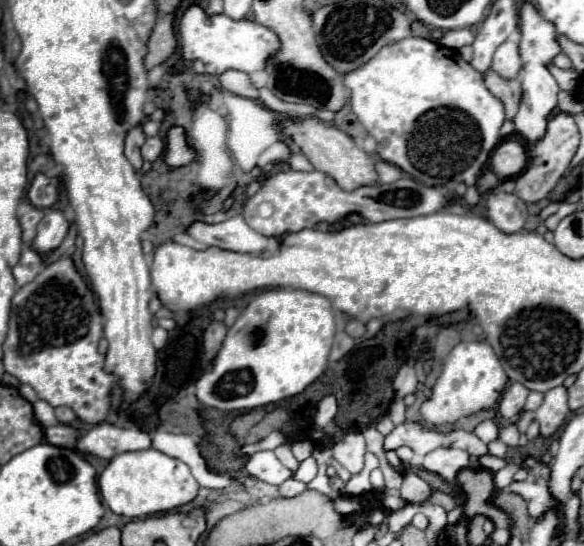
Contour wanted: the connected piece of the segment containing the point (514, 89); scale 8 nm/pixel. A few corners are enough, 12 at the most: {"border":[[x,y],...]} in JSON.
{"border":[[494,70],[484,72],[486,88],[504,102],[506,118],[514,118],[520,98],[520,78],[506,80]]}

